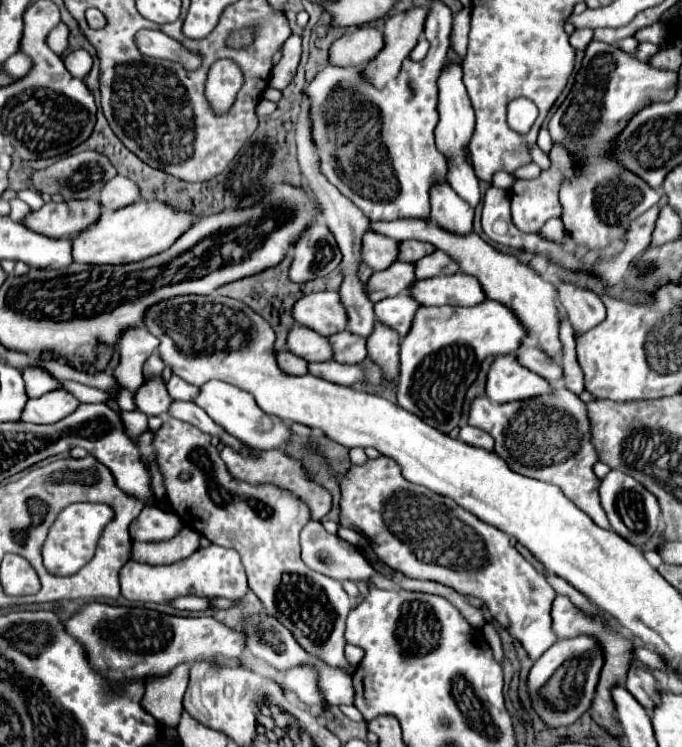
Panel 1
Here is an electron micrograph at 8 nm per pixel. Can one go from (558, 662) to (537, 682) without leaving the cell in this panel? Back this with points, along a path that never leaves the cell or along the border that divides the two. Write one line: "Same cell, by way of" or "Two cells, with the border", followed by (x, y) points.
Same cell, by way of (546, 670)

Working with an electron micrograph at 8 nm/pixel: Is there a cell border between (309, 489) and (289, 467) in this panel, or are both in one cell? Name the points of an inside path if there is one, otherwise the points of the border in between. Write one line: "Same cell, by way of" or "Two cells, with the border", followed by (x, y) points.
Same cell, by way of (297, 479)

